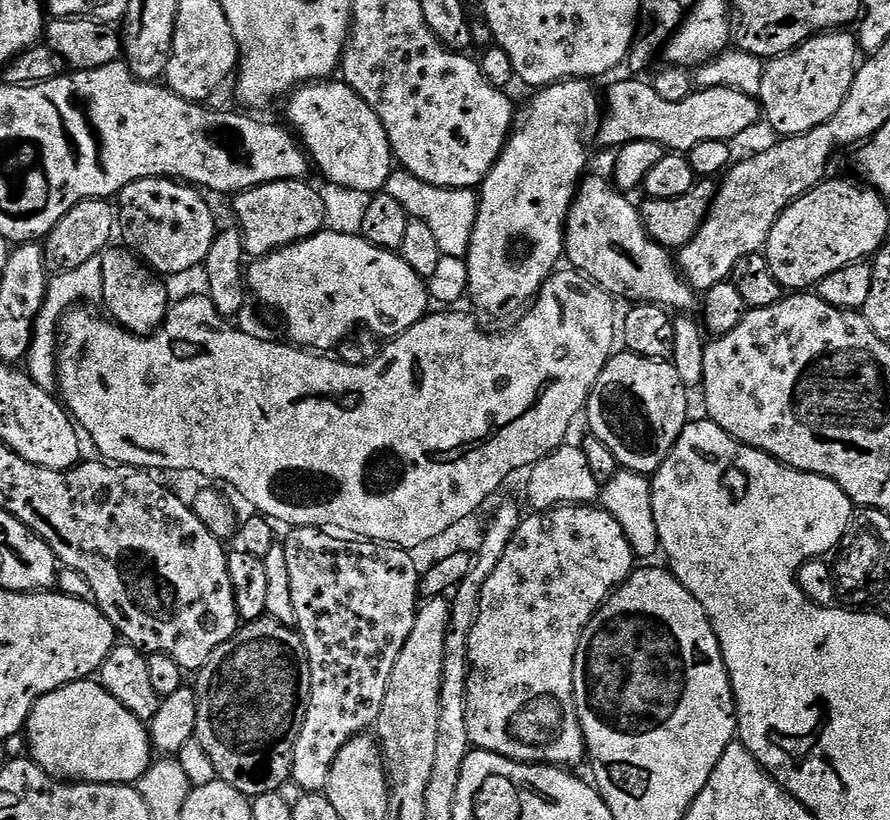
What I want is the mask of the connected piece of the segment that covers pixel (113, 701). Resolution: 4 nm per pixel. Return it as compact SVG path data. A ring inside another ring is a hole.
M95 679L75 680L46 694L32 707L26 725L26 737L32 747L30 759L45 772L65 782L80 781L86 784L130 784L135 785L154 763L154 745L145 721L140 720L114 694L104 689Z

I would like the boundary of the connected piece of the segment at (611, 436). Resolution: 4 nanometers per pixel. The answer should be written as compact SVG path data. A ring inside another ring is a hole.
M620 350L609 360L602 370L598 382L592 387L592 396L588 400L586 420L591 435L609 447L621 469L641 474L655 474L666 462L670 450L678 442L684 425L689 423L689 389L682 382L675 364L668 360L651 360L645 356L635 356L633 352Z

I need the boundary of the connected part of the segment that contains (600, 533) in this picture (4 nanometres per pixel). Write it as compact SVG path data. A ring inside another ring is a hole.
M565 506L554 508L551 512L528 514L521 519L520 525L506 546L505 553L494 572L482 588L478 620L468 636L468 693L465 696L468 719L469 742L473 749L482 752L493 752L507 760L517 760L520 764L550 764L565 770L575 769L575 764L585 763L586 745L584 731L576 709L574 694L576 655L584 632L596 612L607 602L608 597L632 575L637 567L638 558L632 552L632 546L626 534L612 515L603 506Z

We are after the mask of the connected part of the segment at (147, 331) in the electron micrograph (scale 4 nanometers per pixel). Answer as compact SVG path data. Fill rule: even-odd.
M110 246L101 255L103 272L103 294L101 296L109 312L109 317L120 327L137 336L147 336L157 331L163 324L172 302L167 284L153 270L145 265L131 248Z

